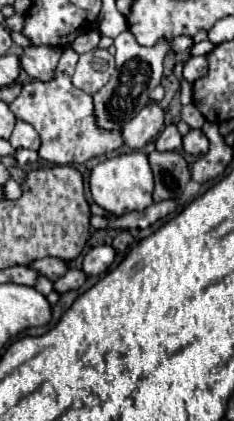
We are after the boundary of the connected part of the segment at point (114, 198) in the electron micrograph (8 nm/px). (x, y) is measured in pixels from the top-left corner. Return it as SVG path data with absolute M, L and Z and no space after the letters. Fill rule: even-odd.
M130 151L98 163L90 173L90 193L94 201L112 215L144 211L152 203L154 179L144 151Z

